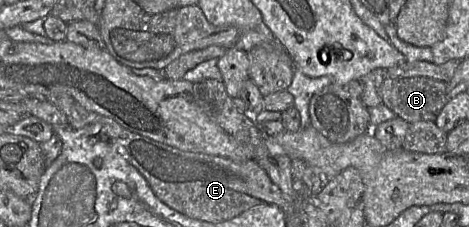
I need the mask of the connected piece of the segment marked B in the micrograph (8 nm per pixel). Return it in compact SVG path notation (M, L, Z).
M385 77L381 95L383 104L409 124L435 121L450 100L447 83L429 77Z

